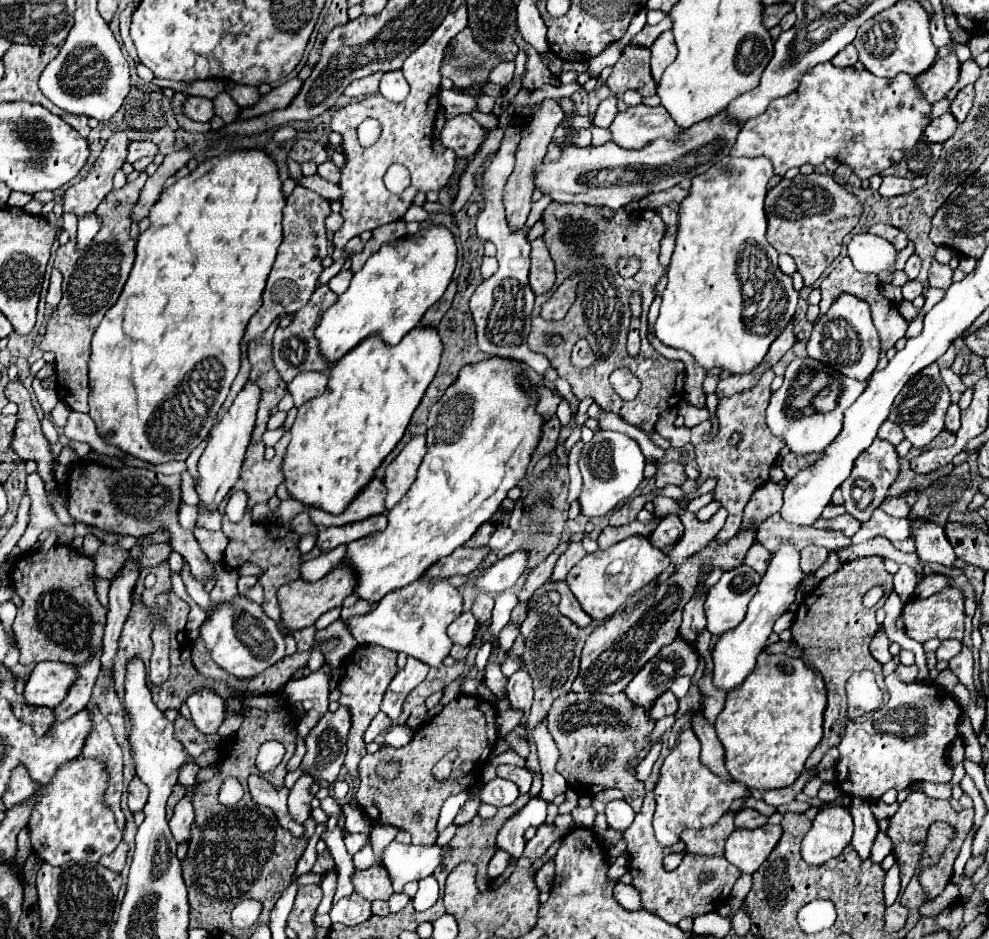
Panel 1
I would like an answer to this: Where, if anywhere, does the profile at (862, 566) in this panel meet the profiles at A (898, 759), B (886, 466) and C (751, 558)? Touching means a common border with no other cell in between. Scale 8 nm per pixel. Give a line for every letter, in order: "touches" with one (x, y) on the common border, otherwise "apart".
A: touches (843, 734)
B: apart
C: apart

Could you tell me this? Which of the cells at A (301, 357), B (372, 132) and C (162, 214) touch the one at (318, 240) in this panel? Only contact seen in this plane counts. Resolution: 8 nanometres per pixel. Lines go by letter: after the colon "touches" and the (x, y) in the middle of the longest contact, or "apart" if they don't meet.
A: touches (306, 303)
B: apart
C: touches (269, 272)

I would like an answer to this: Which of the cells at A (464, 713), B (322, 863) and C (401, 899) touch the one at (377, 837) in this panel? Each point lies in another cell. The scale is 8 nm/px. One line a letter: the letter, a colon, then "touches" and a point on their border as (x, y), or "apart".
A: touches (388, 824)
B: apart
C: apart

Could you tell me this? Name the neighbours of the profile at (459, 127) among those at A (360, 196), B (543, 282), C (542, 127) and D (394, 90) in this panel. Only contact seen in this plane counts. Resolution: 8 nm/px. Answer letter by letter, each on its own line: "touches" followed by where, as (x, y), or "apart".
A: touches (453, 151)
B: apart
C: apart
D: apart

